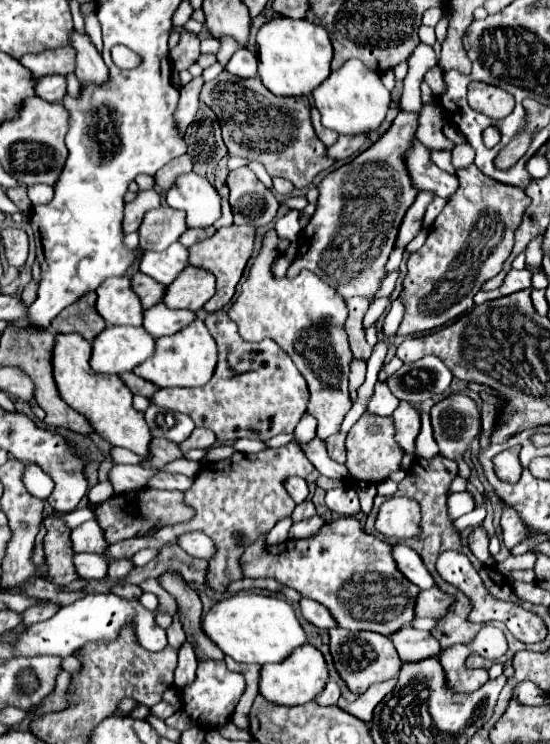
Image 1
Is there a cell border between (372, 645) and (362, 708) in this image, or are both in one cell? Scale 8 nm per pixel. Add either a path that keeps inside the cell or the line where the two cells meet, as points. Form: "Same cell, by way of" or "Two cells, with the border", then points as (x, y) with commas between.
Two cells, with the border (359, 696), (365, 693), (372, 685), (399, 676)

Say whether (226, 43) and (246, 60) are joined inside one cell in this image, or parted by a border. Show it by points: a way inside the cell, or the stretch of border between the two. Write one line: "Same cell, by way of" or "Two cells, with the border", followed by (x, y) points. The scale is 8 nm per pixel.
Two cells, with the border (225, 70), (226, 63), (230, 61), (230, 57), (232, 57), (232, 55), (234, 55), (234, 53), (242, 47)

